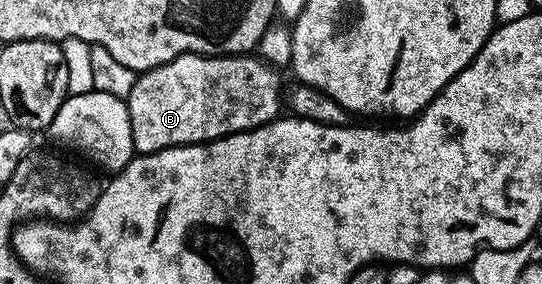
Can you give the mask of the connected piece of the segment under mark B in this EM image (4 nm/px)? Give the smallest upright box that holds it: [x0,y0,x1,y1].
[127,55,280,155]

